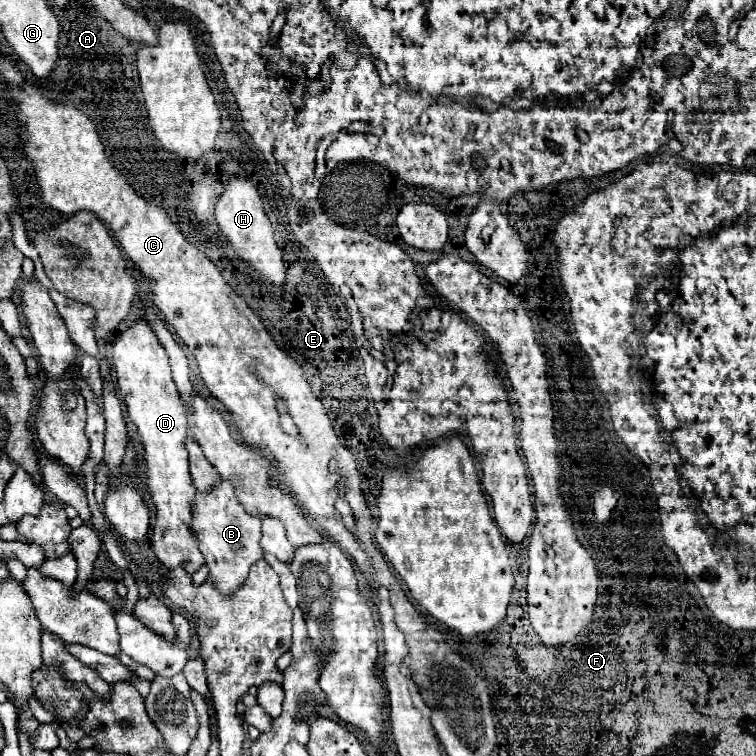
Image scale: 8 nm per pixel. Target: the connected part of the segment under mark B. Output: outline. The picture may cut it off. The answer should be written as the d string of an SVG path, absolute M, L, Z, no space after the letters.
M221 480L211 488L211 492L197 492L193 500L193 520L191 530L199 540L201 554L209 566L209 576L223 594L235 592L247 578L253 562L263 558L261 540L261 518L245 512L243 504L237 500L235 486L229 480Z

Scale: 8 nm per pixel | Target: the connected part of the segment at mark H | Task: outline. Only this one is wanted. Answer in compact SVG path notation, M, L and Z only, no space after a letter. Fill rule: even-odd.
M232 176L225 186L225 192L221 194L217 202L217 222L225 238L231 242L233 250L255 270L269 280L273 286L283 286L285 284L285 262L281 258L281 248L277 246L273 238L273 228L271 222L265 214L263 200L256 187L252 184L249 177Z

